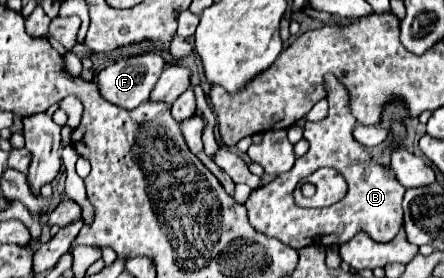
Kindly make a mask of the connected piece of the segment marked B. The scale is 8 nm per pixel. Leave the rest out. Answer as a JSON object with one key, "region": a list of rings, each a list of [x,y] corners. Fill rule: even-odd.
{"region":[[[333,74],[325,76],[325,92],[329,102],[327,116],[319,122],[307,122],[303,126],[303,138],[309,142],[307,154],[295,162],[291,172],[275,176],[275,180],[257,188],[249,196],[245,204],[249,222],[257,232],[263,232],[265,236],[273,236],[295,250],[313,244],[341,246],[353,240],[353,236],[359,232],[365,232],[375,242],[387,242],[395,238],[395,234],[401,230],[403,224],[401,200],[405,196],[405,188],[401,188],[401,184],[393,180],[393,174],[383,164],[375,162],[371,154],[353,138],[353,128],[357,120],[353,118],[349,108],[349,92],[337,80],[337,76]],[[321,166],[333,166],[345,176],[349,184],[349,192],[345,200],[333,204],[331,208],[321,208],[321,210],[297,206],[293,200],[293,190],[305,176],[319,170]]]}

